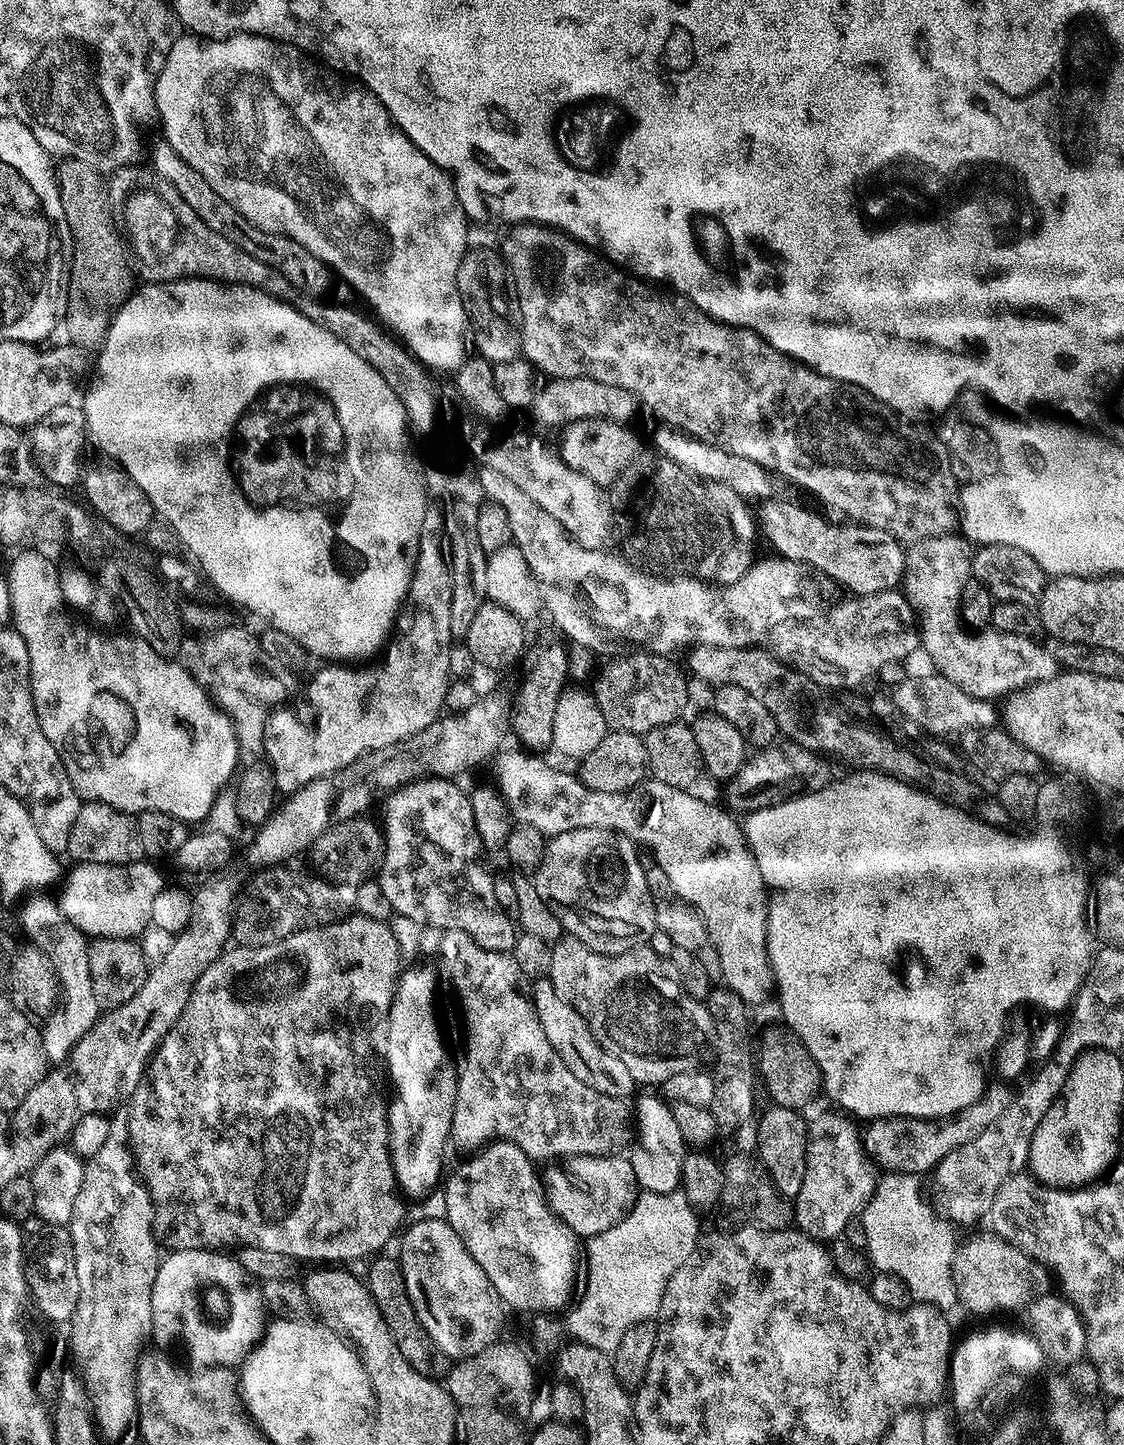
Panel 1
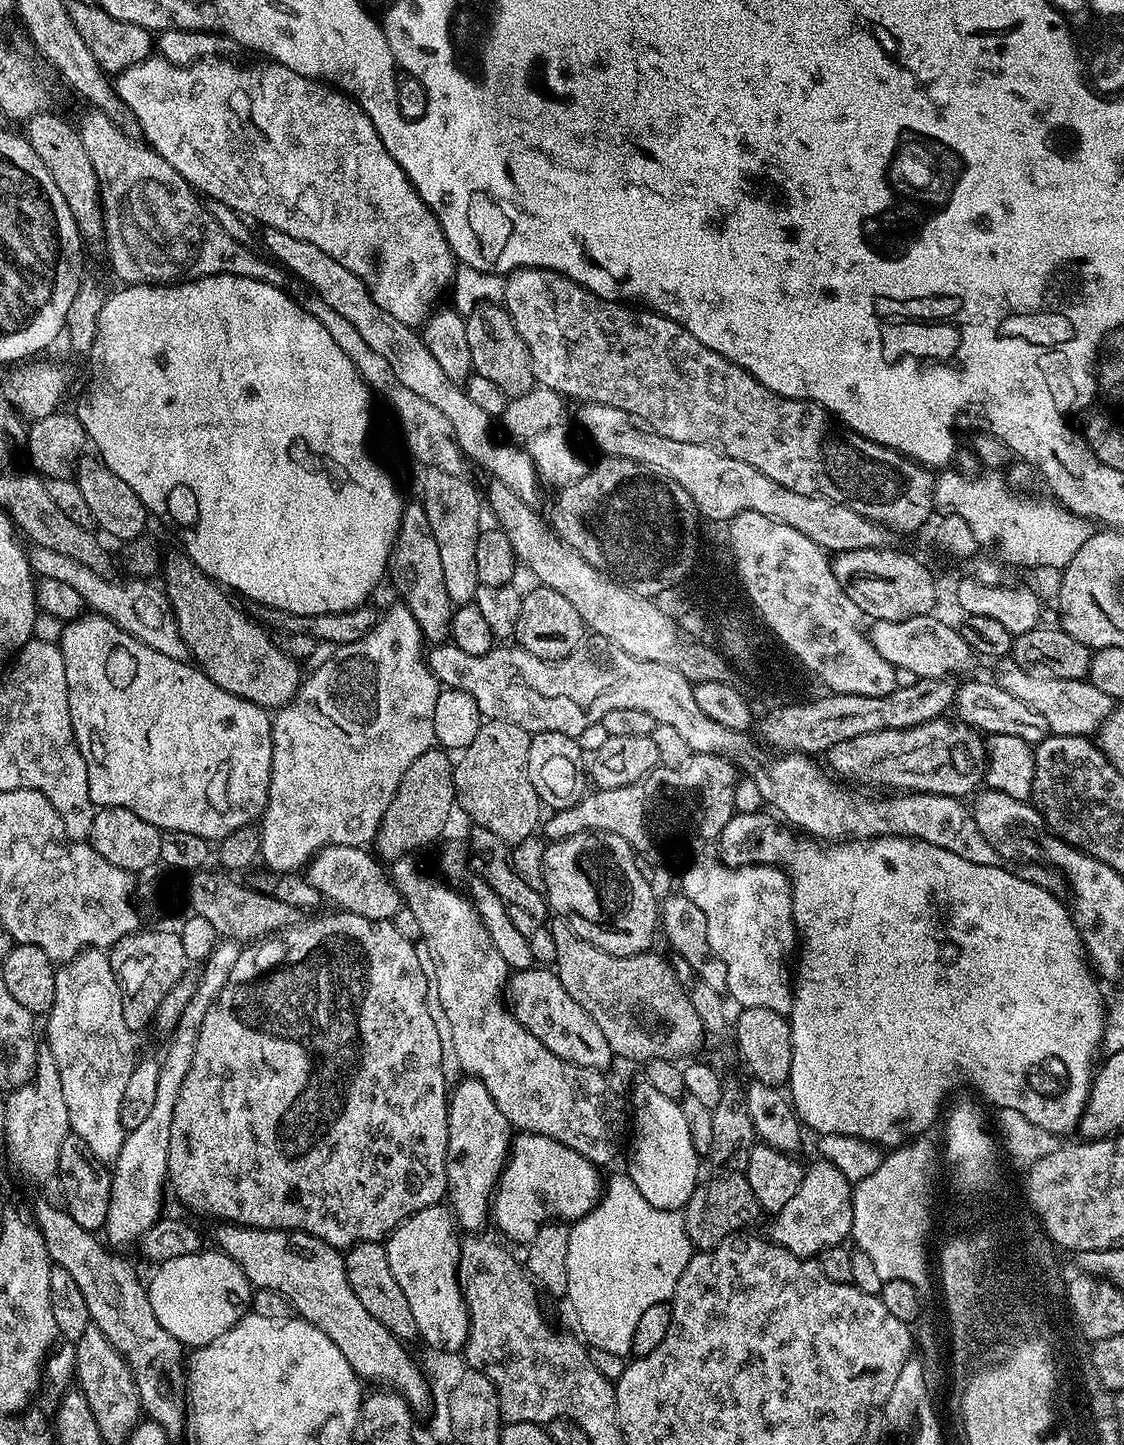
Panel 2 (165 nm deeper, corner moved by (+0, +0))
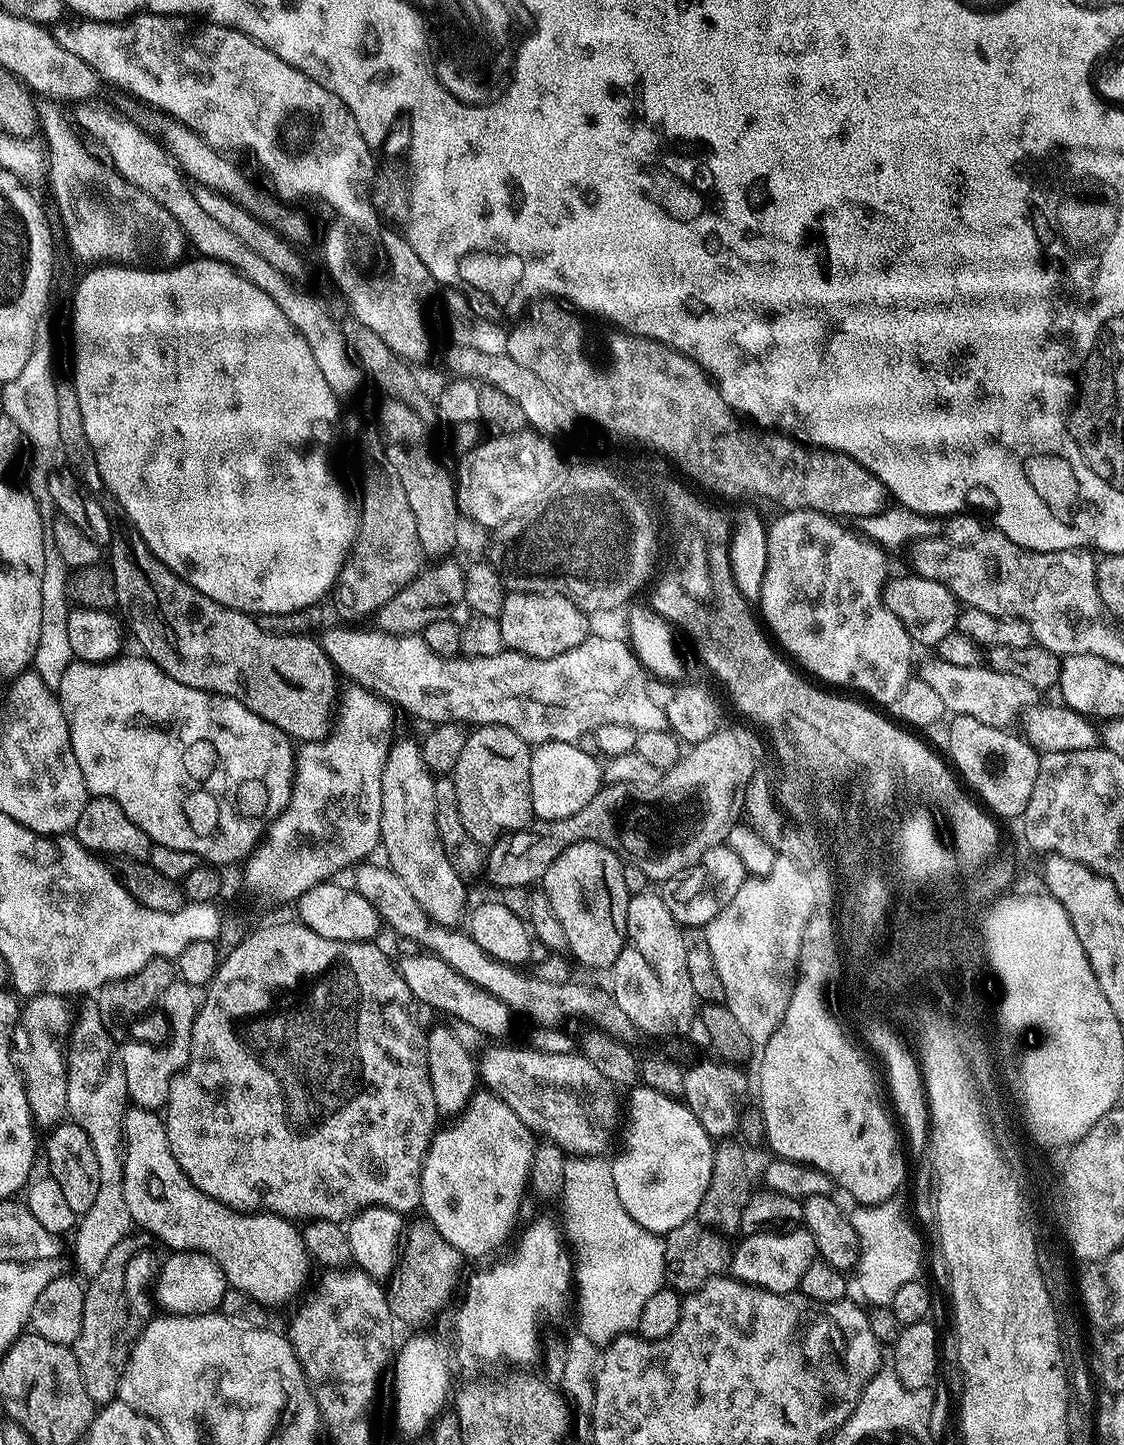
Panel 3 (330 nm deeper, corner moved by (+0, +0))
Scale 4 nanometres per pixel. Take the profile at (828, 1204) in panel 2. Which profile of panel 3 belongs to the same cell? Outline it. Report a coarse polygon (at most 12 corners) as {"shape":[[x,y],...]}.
{"shape":[[807,1230],[754,1232],[731,1275],[771,1292],[799,1289],[817,1259]]}

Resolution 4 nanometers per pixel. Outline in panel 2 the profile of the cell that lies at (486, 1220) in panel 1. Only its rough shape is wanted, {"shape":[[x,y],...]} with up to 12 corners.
{"shape":[[479,1080],[447,1097],[446,1200],[476,1234],[510,1151]]}

